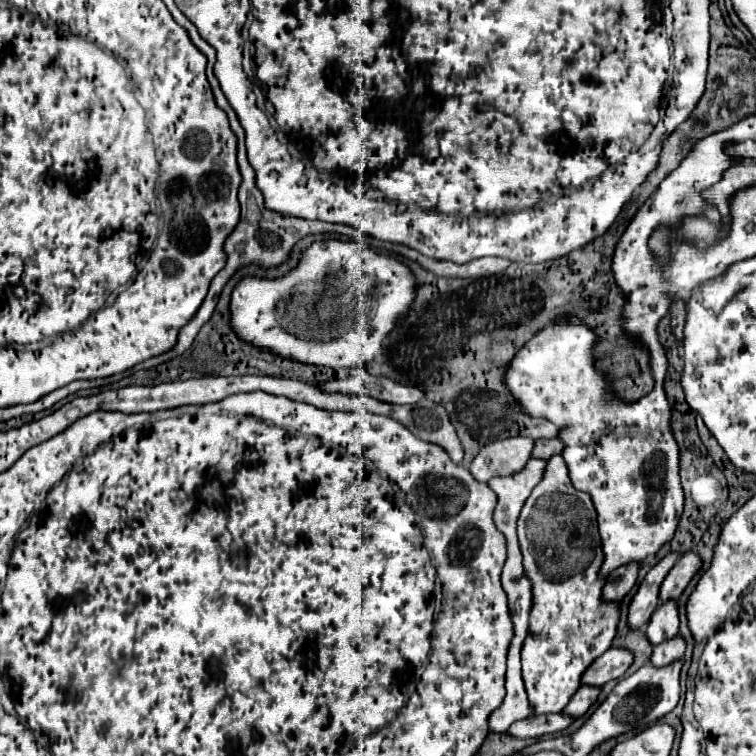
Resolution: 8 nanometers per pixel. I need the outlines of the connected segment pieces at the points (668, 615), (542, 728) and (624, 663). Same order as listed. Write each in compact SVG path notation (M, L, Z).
M667 600L653 612L647 634L651 634L649 640L653 644L659 644L665 638L673 638L677 632L679 632L679 604L677 600Z
M563 712L559 714L537 714L537 716L529 716L525 720L515 722L507 734L515 736L515 738L539 738L545 734L555 734L565 730L567 726L573 724L573 716L567 716Z
M611 648L601 658L597 658L597 662L593 662L593 666L589 666L589 670L585 672L583 684L603 686L609 680L619 680L631 668L631 664L633 664L631 650Z

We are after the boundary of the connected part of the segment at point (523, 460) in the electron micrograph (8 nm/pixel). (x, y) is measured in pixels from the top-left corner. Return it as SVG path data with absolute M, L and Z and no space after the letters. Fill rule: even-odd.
M505 438L489 442L471 462L469 470L479 482L489 482L491 478L503 478L521 472L531 460L535 440L533 438Z

